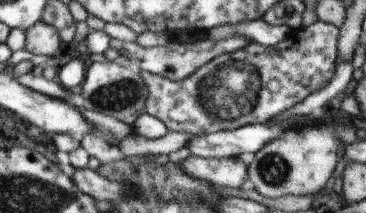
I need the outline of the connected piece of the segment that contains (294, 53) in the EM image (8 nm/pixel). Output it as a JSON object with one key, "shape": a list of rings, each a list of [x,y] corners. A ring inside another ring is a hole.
{"shape":[[[317,20],[309,26],[290,31],[288,36],[276,45],[267,46],[267,48],[265,48],[265,45],[260,45],[251,41],[251,44],[247,44],[245,48],[240,48],[239,50],[234,50],[233,52],[216,56],[213,60],[209,60],[207,64],[200,66],[197,70],[195,70],[195,72],[193,72],[193,74],[190,74],[178,81],[172,81],[163,76],[137,71],[141,75],[141,80],[143,80],[145,88],[147,88],[147,100],[145,102],[144,112],[163,122],[166,129],[169,131],[186,132],[188,135],[193,136],[203,136],[214,132],[233,130],[242,126],[267,123],[272,118],[275,118],[275,116],[279,116],[281,112],[285,112],[287,108],[291,108],[293,104],[301,102],[307,94],[311,94],[311,92],[315,92],[315,90],[319,90],[319,88],[323,88],[323,86],[327,85],[327,80],[329,80],[329,78],[331,78],[334,74],[333,58],[337,60],[337,54],[335,54],[335,42],[337,42],[337,36],[340,36],[340,34],[337,34],[336,25],[325,24],[325,21]],[[271,80],[275,80],[275,84],[277,84],[277,88],[275,88],[275,90],[271,90],[271,88],[269,88],[269,82],[271,82]]]}

